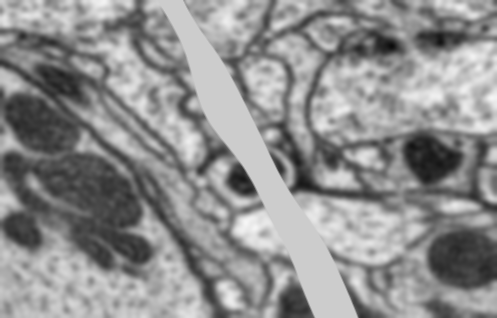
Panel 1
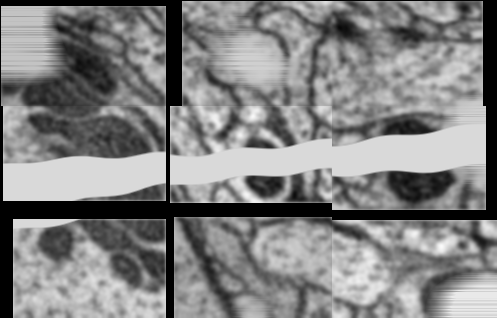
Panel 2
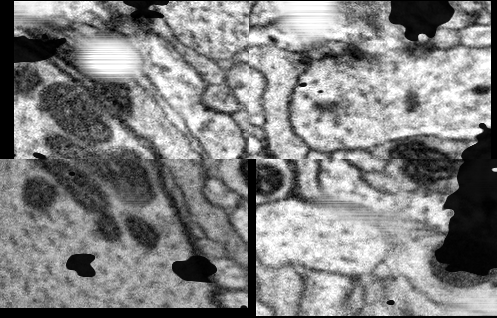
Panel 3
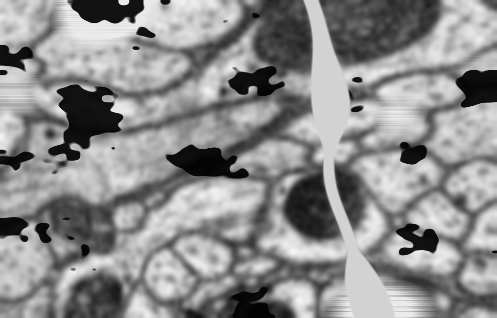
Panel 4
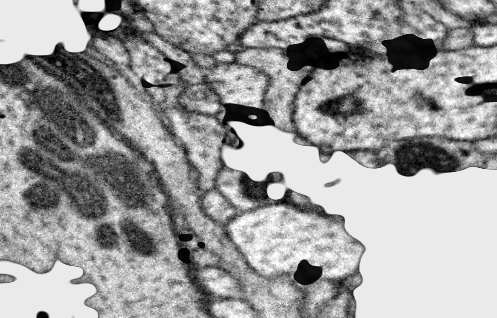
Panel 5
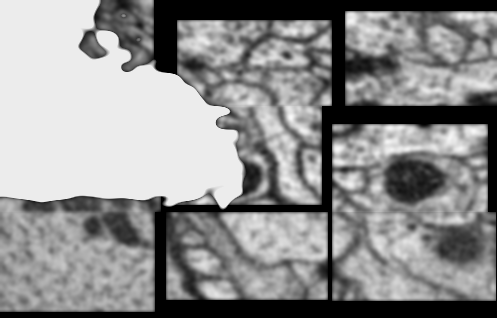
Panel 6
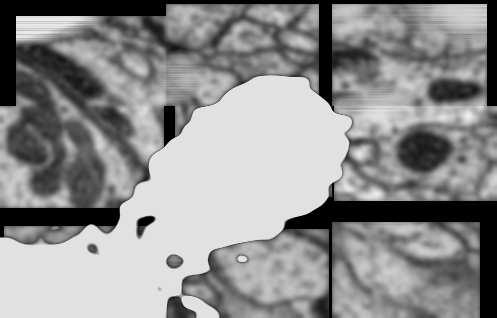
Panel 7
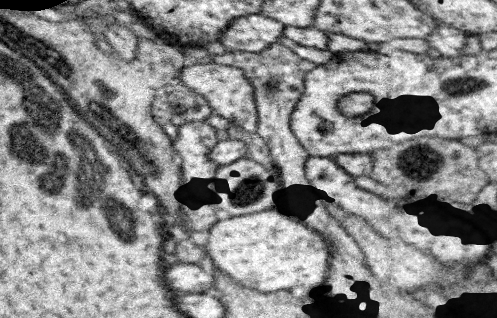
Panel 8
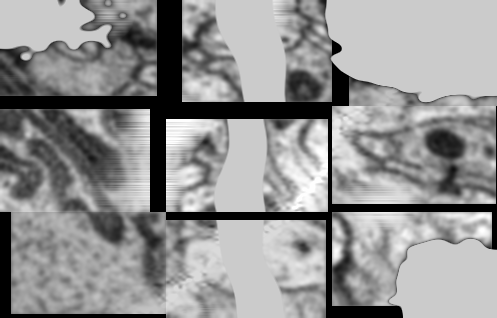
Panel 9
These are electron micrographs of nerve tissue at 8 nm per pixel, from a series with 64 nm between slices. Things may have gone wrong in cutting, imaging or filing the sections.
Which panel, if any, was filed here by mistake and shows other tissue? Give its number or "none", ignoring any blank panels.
4

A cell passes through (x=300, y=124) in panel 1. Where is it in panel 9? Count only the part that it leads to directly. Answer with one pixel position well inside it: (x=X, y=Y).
(x=309, y=78)

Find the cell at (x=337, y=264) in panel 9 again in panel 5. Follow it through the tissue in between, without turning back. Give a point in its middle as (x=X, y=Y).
(x=278, y=239)

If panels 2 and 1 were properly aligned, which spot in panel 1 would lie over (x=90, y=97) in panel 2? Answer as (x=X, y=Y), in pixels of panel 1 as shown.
(x=69, y=117)

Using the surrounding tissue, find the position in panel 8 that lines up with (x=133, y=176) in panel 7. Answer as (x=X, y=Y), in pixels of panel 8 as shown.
(x=135, y=181)

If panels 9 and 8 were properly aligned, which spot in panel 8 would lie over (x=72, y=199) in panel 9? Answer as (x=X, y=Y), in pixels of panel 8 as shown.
(x=105, y=189)

